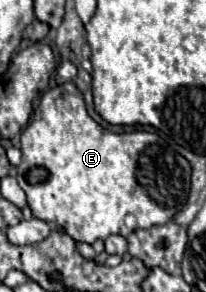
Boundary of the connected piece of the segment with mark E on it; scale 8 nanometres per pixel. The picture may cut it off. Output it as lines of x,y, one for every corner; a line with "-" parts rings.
62,83
46,91
34,111
28,127
22,131
22,163
18,165
18,183
28,197
32,215
58,223
74,241
94,243
112,233
120,233
126,217
126,237
136,229
168,223
190,193
190,163
170,149
166,141
148,131
112,133
96,123
84,105
84,97
74,83

